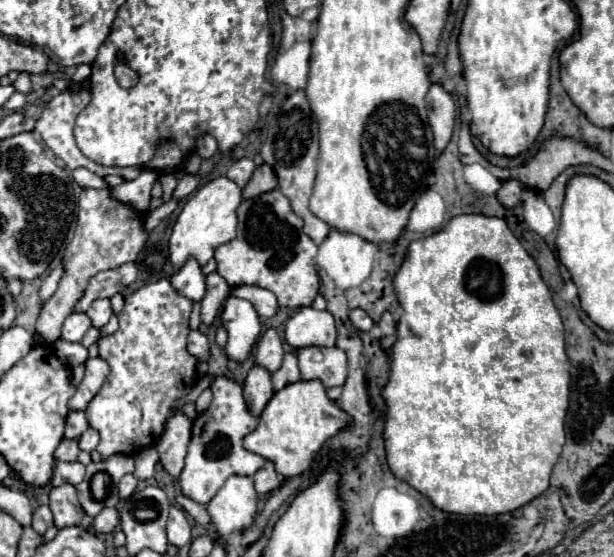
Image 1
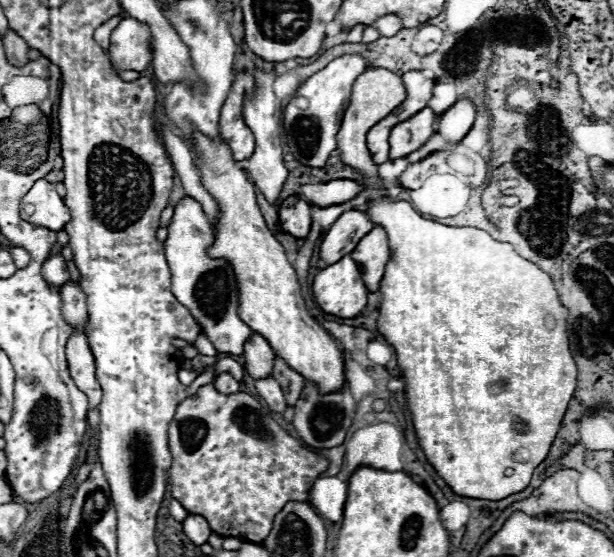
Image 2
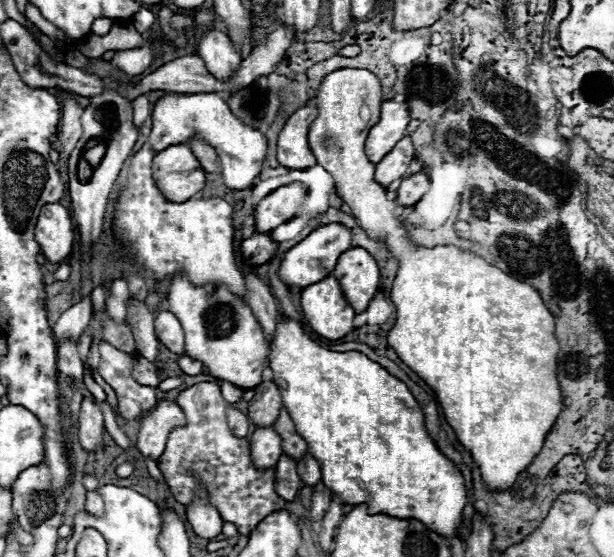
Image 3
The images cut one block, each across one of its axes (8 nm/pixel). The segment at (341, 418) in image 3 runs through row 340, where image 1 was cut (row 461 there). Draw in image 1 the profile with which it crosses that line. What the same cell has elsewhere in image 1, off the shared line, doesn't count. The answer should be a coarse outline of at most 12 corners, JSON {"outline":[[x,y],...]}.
{"outline":[[320,380],[276,392],[244,448],[292,478],[352,424]]}

